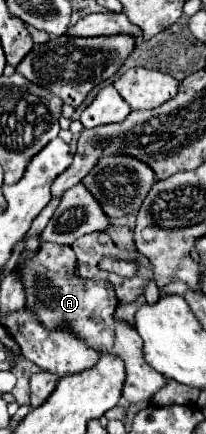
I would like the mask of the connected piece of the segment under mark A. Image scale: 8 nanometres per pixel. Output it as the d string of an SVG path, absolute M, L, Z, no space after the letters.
M42 242L38 254L34 254L34 258L30 258L30 262L18 270L18 278L22 278L22 286L26 288L26 306L38 314L42 326L48 330L66 326L98 354L114 354L116 358L122 358L126 366L122 396L132 404L148 406L150 398L166 384L166 378L162 378L162 374L146 364L142 356L142 340L134 326L116 316L118 298L110 282L82 278L78 274L78 260L74 250L70 246L58 246L50 242Z

